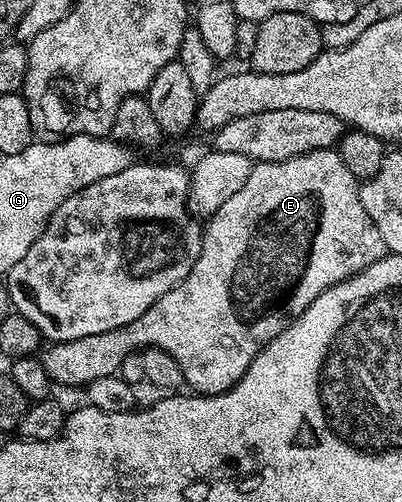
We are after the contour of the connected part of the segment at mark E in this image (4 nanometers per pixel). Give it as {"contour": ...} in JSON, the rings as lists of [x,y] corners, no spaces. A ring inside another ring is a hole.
{"contour":[[[332,148],[315,150],[309,154],[294,156],[290,160],[282,160],[281,162],[255,163],[252,166],[249,179],[246,180],[245,184],[234,196],[226,200],[226,204],[222,204],[212,214],[212,217],[207,219],[202,233],[204,235],[202,250],[192,271],[174,289],[166,292],[166,296],[162,296],[153,306],[146,308],[146,312],[142,312],[142,316],[138,316],[138,320],[134,320],[122,328],[114,328],[110,332],[102,332],[98,336],[81,336],[79,340],[53,342],[47,347],[48,351],[46,351],[47,349],[43,351],[42,361],[44,367],[57,387],[80,386],[80,388],[87,388],[94,380],[102,380],[102,376],[110,376],[117,373],[122,360],[126,360],[126,356],[143,352],[149,346],[153,346],[154,348],[162,348],[166,352],[170,352],[170,356],[174,356],[174,360],[178,360],[178,368],[182,368],[182,376],[185,383],[189,387],[192,385],[191,389],[195,393],[221,394],[226,392],[234,384],[238,384],[238,380],[242,380],[246,368],[250,368],[250,364],[258,356],[258,352],[264,349],[266,344],[270,344],[270,340],[278,337],[287,326],[292,325],[298,316],[302,316],[302,312],[306,312],[306,308],[310,308],[310,304],[314,304],[314,300],[318,300],[318,296],[322,292],[326,292],[326,288],[330,288],[334,284],[338,284],[342,280],[346,280],[366,268],[370,268],[370,264],[377,262],[386,253],[382,236],[378,233],[378,228],[374,228],[374,220],[370,220],[370,216],[366,216],[366,208],[362,208],[360,203],[358,180],[350,172],[350,168],[346,164],[342,164],[340,153]]]}

